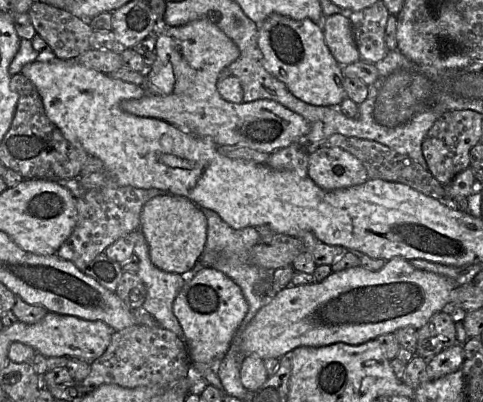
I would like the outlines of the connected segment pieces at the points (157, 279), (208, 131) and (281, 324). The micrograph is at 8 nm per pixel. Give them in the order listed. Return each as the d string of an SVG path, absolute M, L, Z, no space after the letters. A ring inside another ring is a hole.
M139 231L136 235L134 257L138 261L137 276L147 289L142 308L163 328L184 340L183 329L173 313L175 297L184 286L187 275L165 272L157 268L149 256L149 246Z
M199 19L192 22L189 22L182 26L166 26L165 24L158 24L157 28L160 29L157 35L156 46L154 52L156 53L155 62L150 68L145 69L144 80L142 87L145 90L145 94L142 98L139 99L128 99L123 100L120 104L120 107L123 111L141 117L157 118L163 121L166 121L183 131L190 131L198 134L199 136L209 136L213 139L217 146L223 145L238 145L238 146L247 146L252 149L264 153L273 153L275 151L281 150L290 146L293 143L299 142L302 139L305 139L306 135L310 130L310 123L301 115L293 112L292 110L286 108L282 104L268 99L259 99L252 102L241 102L241 103L232 103L223 99L217 90L217 82L219 80L219 74L224 69L227 68L231 63L238 59L240 55L240 50L237 45L231 40L216 24L214 24L209 19Z
M401 257L386 261L378 271L371 271L360 265L332 272L321 282L300 286L290 284L281 289L257 312L242 333L237 334L238 345L243 355L258 356L263 360L279 359L298 347L323 347L336 343L360 345L384 334L394 334L405 327L418 330L447 306L455 287L449 278L417 269Z

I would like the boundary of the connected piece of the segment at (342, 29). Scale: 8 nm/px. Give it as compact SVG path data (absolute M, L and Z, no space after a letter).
M347 13L332 14L325 17L322 29L328 48L340 65L360 60Z

